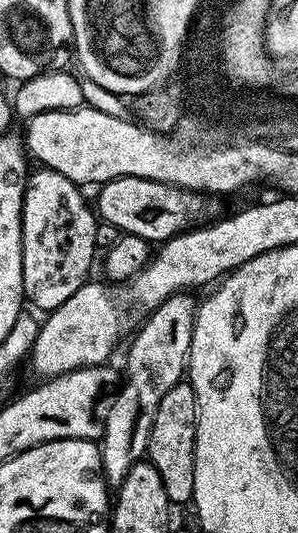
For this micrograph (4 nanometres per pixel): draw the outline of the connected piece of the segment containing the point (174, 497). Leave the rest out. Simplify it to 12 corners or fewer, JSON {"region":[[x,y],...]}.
{"region":[[196,391],[160,399],[145,456],[171,506],[196,487]]}

